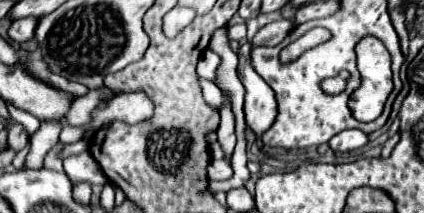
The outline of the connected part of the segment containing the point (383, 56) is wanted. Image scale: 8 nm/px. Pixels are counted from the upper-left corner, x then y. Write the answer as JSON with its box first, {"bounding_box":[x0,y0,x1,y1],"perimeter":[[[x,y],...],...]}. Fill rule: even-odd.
{"bounding_box":[349,36,393,122],"perimeter":[[[367,36],[357,44],[357,64],[363,82],[351,94],[349,108],[357,120],[371,122],[383,112],[383,104],[393,90],[391,56],[377,38]]]}

